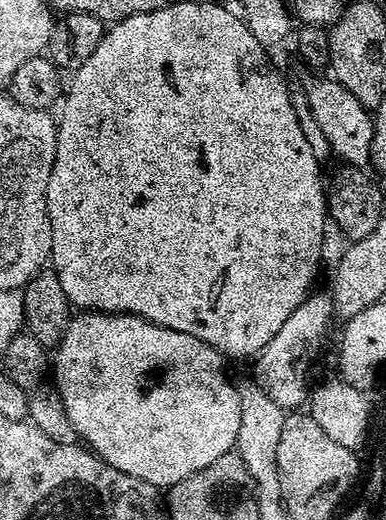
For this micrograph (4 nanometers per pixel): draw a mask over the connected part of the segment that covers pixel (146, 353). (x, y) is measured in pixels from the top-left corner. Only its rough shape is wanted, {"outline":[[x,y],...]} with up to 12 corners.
{"outline":[[83,310],[54,387],[90,451],[166,490],[235,448],[218,350]]}

